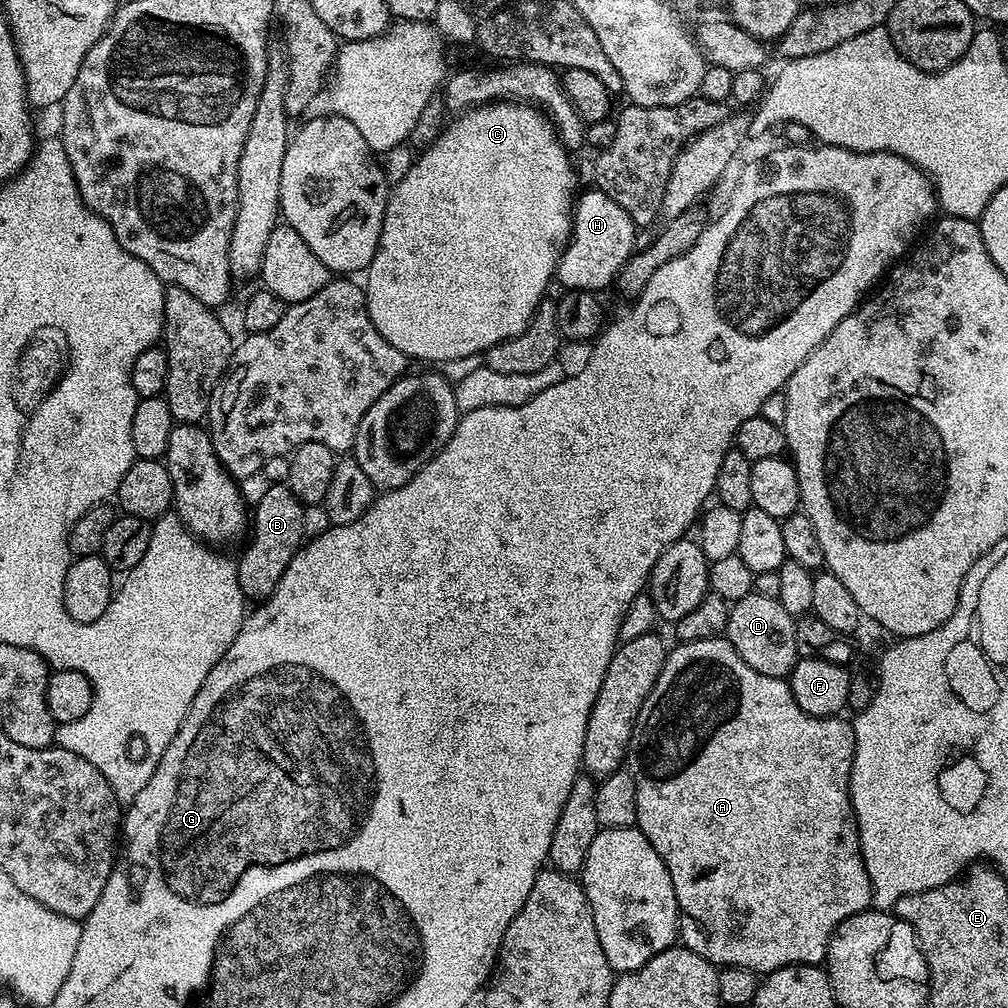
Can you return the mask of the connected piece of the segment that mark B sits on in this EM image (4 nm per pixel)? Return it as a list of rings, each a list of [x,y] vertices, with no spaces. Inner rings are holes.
[[[287,483],[272,484],[270,491],[262,494],[262,498],[258,498],[258,502],[251,509],[250,532],[252,528],[252,537],[249,538],[248,545],[245,546],[240,560],[235,561],[238,586],[242,590],[244,597],[249,601],[263,602],[268,599],[270,594],[274,594],[286,566],[305,543],[304,512],[306,512],[305,505],[300,503],[300,499],[292,493],[292,489],[288,487]]]

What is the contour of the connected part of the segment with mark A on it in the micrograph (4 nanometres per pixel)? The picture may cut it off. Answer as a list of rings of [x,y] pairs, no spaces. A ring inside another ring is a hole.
[[[726,638],[689,640],[675,646],[677,648],[669,651],[662,674],[658,674],[658,682],[654,682],[638,714],[628,747],[626,768],[631,772],[636,787],[635,827],[648,839],[650,846],[658,850],[674,886],[677,909],[683,915],[685,912],[700,927],[688,928],[685,932],[683,929],[683,947],[694,950],[694,954],[706,958],[711,964],[746,968],[755,974],[767,974],[788,964],[823,965],[828,944],[839,924],[873,907],[872,883],[860,853],[860,831],[856,828],[852,795],[848,789],[856,745],[851,723],[840,716],[806,714],[806,710],[794,702],[787,679],[750,670],[750,666],[738,658],[734,646]]]

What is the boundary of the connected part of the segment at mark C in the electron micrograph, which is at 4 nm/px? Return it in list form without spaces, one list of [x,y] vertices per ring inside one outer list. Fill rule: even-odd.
[[[493,102],[469,108],[453,120],[456,121],[452,125],[449,123],[428,149],[416,156],[417,160],[409,166],[408,173],[397,184],[395,181],[394,187],[389,191],[388,205],[382,218],[380,245],[376,247],[374,258],[366,269],[368,284],[363,285],[370,322],[374,322],[378,334],[382,334],[382,338],[386,338],[386,342],[390,342],[394,350],[402,350],[402,354],[413,361],[443,362],[480,356],[503,340],[522,334],[522,330],[526,330],[526,326],[536,315],[540,301],[545,299],[547,292],[544,291],[547,290],[548,283],[553,283],[560,253],[564,251],[564,246],[572,235],[572,210],[574,193],[577,191],[576,172],[572,169],[573,157],[561,144],[552,121],[539,108],[524,102]]]

